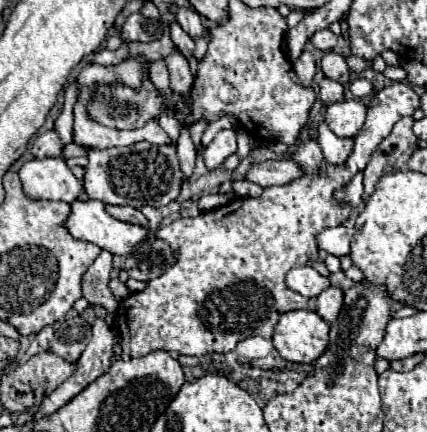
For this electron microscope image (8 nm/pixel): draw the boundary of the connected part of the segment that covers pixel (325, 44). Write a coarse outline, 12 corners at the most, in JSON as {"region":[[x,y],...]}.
{"region":[[330,29],[312,35],[310,43],[320,51],[332,51],[338,37]]}

